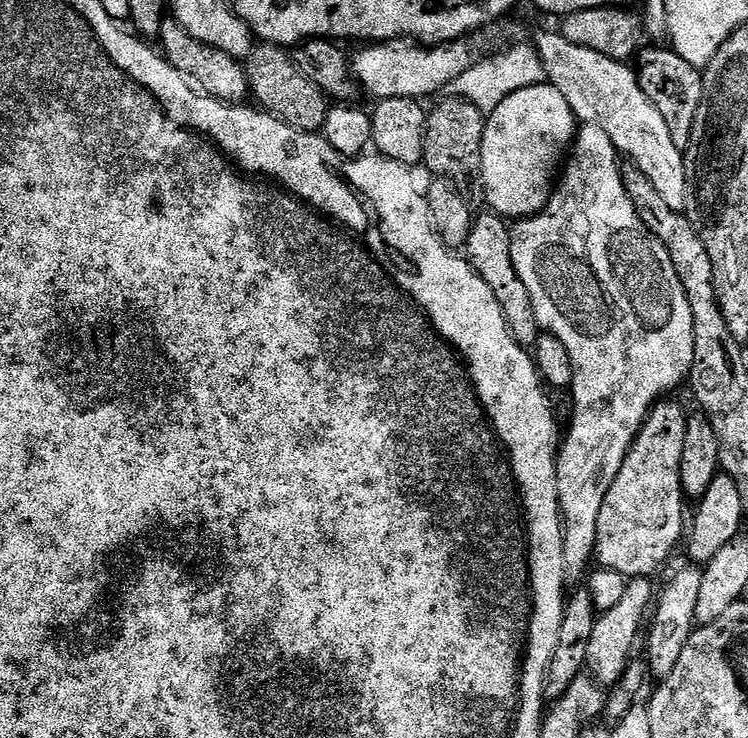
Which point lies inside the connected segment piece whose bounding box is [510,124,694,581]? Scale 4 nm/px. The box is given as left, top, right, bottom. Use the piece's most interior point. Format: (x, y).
(602, 284)

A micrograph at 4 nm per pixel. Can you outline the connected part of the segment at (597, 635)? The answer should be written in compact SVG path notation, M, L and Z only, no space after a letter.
M648 578L629 579L626 594L610 610L599 613L594 626L594 634L590 638L590 646L586 653L586 668L593 680L601 686L614 686L619 683L624 671L633 659L632 647L636 639L641 639L646 628L646 621L654 608L653 581Z

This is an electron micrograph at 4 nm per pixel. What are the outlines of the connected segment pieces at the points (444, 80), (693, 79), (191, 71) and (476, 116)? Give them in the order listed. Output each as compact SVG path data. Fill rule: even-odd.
M408 38L372 42L360 46L350 60L352 75L365 93L376 96L377 101L389 100L395 96L425 98L436 91L447 89L448 83L458 74L466 74L466 70L474 63L474 56L468 53L464 40L453 40L446 44L421 46Z
M645 47L639 53L638 79L646 98L650 98L650 102L654 102L658 114L662 114L662 118L666 118L666 126L670 126L670 138L674 138L674 146L684 150L687 149L690 142L694 118L698 114L698 106L702 102L704 78L701 69L690 66L690 62L686 62L686 58L682 58L671 47L652 47L656 48Z
M171 18L162 20L158 44L170 67L178 70L180 75L195 85L203 95L213 96L215 100L222 100L229 104L239 104L249 99L248 74L237 60L214 46L198 42L188 35L178 21Z
M448 96L428 112L428 121L424 127L424 159L423 167L428 167L433 177L449 180L451 184L481 183L480 155L482 154L482 138L484 137L485 113L478 110L468 100L460 96Z

